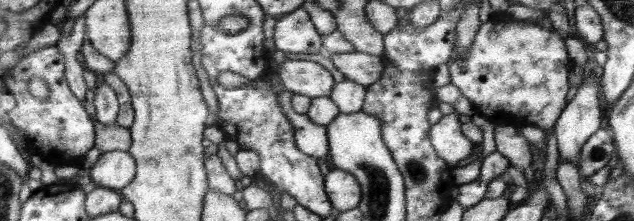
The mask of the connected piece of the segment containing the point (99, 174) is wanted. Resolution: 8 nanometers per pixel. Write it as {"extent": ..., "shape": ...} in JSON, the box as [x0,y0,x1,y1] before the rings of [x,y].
{"extent":[90,151,137,191],"shape":[[[109,151],[103,153],[90,170],[92,183],[120,191],[134,181],[137,162],[127,151]]]}

